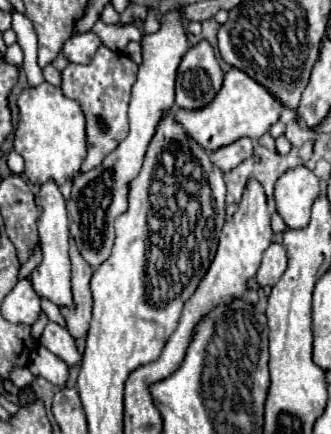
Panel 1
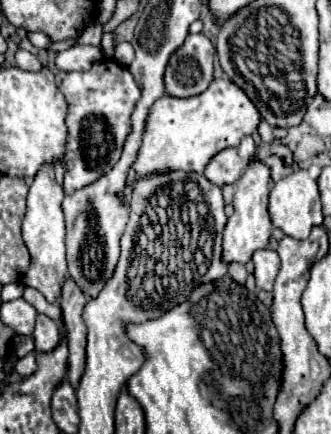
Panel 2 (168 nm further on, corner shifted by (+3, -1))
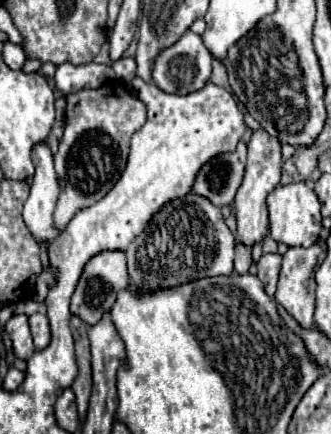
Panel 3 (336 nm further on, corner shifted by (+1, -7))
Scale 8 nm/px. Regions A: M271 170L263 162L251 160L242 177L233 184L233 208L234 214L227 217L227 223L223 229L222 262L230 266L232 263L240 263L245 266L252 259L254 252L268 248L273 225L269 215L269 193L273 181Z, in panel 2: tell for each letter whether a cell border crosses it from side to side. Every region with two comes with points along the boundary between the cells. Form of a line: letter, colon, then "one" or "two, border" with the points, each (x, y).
A: one

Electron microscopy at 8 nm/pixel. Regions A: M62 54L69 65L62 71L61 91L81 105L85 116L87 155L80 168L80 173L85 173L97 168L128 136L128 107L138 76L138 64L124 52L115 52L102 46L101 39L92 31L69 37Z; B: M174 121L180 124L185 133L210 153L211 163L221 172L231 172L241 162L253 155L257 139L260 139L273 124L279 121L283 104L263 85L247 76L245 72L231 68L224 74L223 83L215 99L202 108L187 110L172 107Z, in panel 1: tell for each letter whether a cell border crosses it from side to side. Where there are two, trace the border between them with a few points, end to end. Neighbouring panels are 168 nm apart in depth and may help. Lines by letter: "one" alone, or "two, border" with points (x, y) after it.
A: two, border (101, 44), (87, 63), (69, 63)
B: two, border (256, 140), (245, 136), (240, 137), (209, 152)

